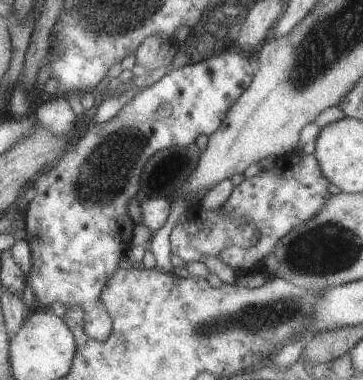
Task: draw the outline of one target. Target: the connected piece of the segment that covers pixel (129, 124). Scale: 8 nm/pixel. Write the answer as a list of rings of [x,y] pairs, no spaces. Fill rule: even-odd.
[[[227,45],[221,47],[219,51],[208,53],[203,56],[199,62],[193,64],[185,64],[181,68],[173,67],[167,74],[164,74],[158,81],[150,85],[144,90],[140,90],[131,100],[128,100],[116,115],[101,123],[89,124],[88,128],[83,130],[81,134],[74,140],[73,147],[67,149],[62,158],[58,159],[56,165],[51,166],[48,170],[44,170],[35,180],[35,197],[31,200],[27,209],[25,210],[25,226],[27,230],[27,238],[31,242],[33,263],[32,272],[27,279],[27,284],[32,286],[33,291],[36,294],[38,301],[42,302],[42,308],[48,308],[52,304],[62,304],[64,307],[76,307],[81,308],[84,313],[84,330],[93,339],[102,341],[111,332],[111,320],[109,313],[106,312],[105,305],[101,301],[101,292],[105,288],[105,284],[108,282],[110,276],[114,274],[114,271],[124,263],[127,250],[131,247],[130,238],[132,238],[132,230],[134,230],[134,222],[130,219],[126,206],[130,202],[130,198],[134,197],[136,190],[138,190],[138,176],[140,176],[140,170],[144,166],[144,162],[156,152],[156,150],[164,150],[164,148],[170,148],[170,146],[186,146],[186,144],[192,144],[196,140],[198,134],[204,134],[208,136],[211,132],[214,132],[220,126],[221,120],[224,120],[226,111],[230,108],[230,105],[246,90],[247,86],[253,77],[252,65],[248,62],[248,55],[230,48]]]

